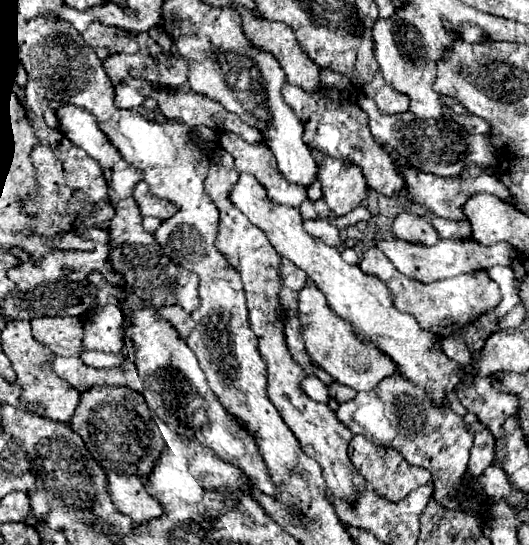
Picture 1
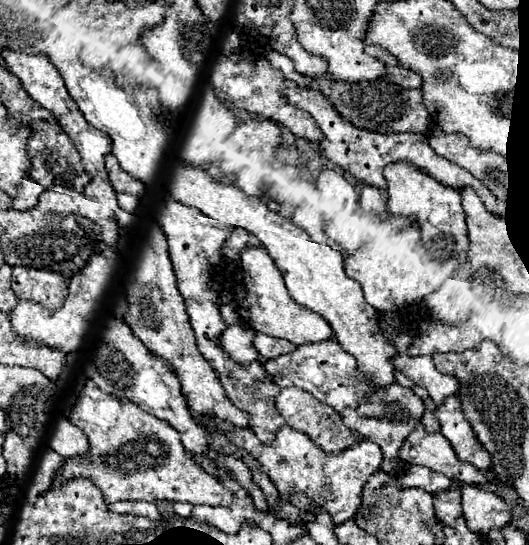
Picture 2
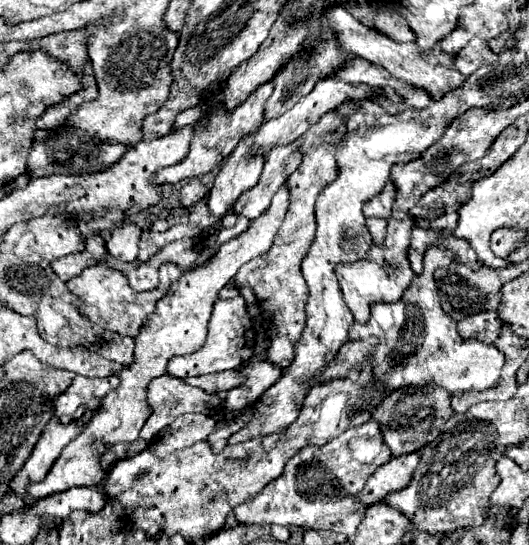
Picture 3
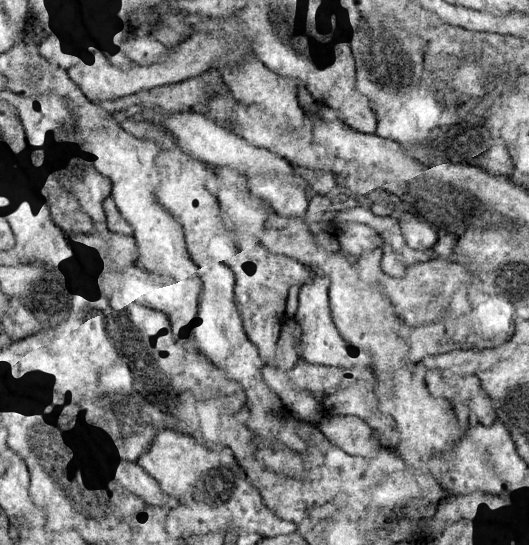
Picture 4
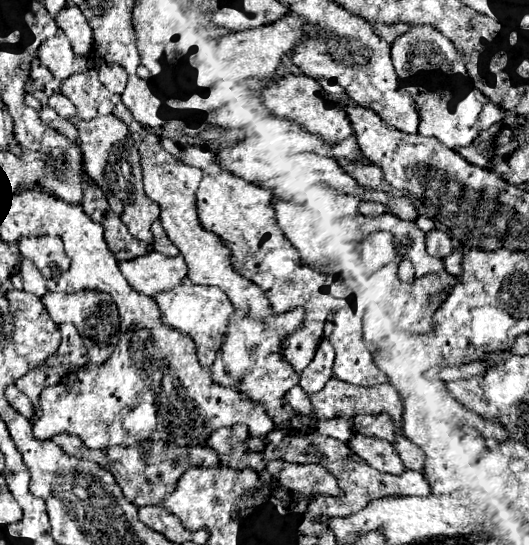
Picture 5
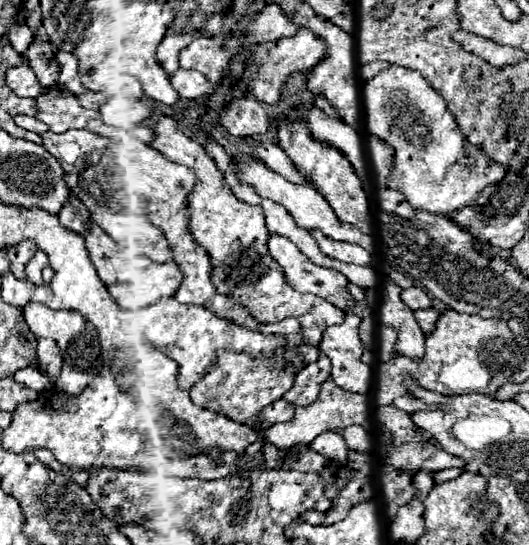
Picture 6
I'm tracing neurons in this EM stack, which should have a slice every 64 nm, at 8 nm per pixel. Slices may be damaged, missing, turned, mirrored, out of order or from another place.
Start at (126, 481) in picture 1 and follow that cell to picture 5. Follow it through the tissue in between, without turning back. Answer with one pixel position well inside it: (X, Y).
(160, 521)

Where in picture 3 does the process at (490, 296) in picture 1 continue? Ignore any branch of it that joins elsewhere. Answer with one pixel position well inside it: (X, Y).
(109, 301)

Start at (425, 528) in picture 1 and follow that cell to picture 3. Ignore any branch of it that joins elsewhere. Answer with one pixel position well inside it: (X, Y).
(92, 542)

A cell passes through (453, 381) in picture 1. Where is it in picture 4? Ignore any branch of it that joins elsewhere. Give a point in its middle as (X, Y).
(430, 445)

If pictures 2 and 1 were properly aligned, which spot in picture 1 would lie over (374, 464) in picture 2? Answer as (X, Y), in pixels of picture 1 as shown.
(430, 499)

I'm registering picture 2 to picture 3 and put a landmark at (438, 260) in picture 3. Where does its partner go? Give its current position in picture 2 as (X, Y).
(85, 223)

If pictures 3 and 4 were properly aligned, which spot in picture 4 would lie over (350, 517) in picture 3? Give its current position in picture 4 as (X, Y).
(173, 522)

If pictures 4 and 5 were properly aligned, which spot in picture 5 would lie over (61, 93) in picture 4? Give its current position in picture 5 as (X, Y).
(116, 118)

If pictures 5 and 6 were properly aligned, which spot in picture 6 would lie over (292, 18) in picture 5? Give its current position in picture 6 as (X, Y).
(295, 38)

